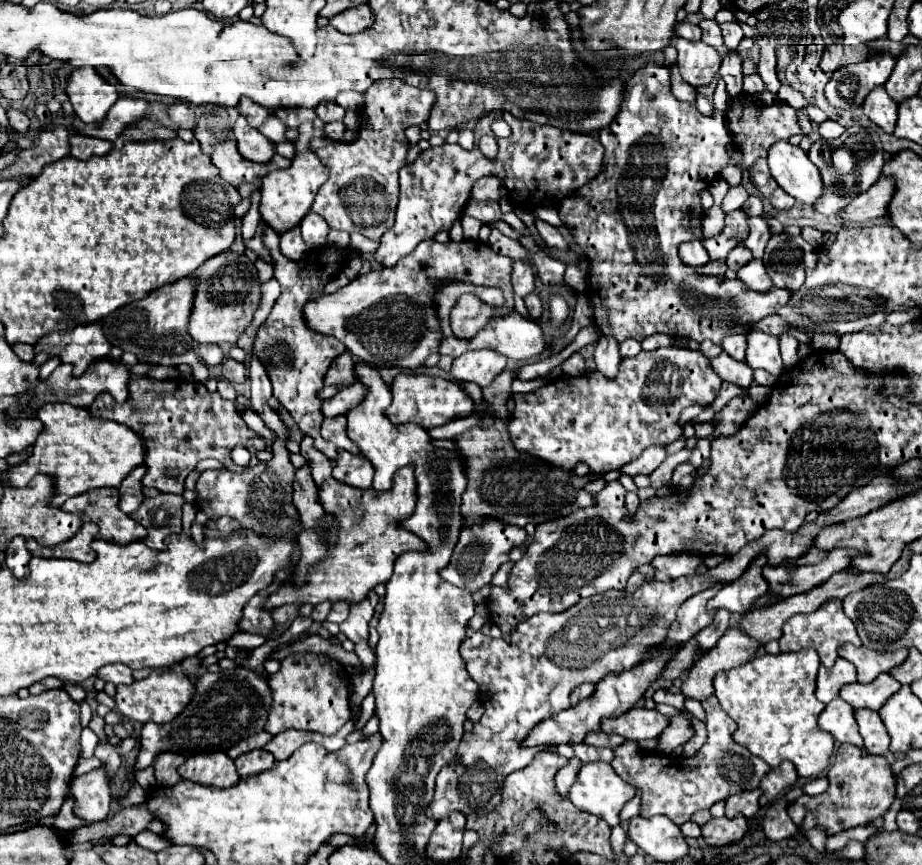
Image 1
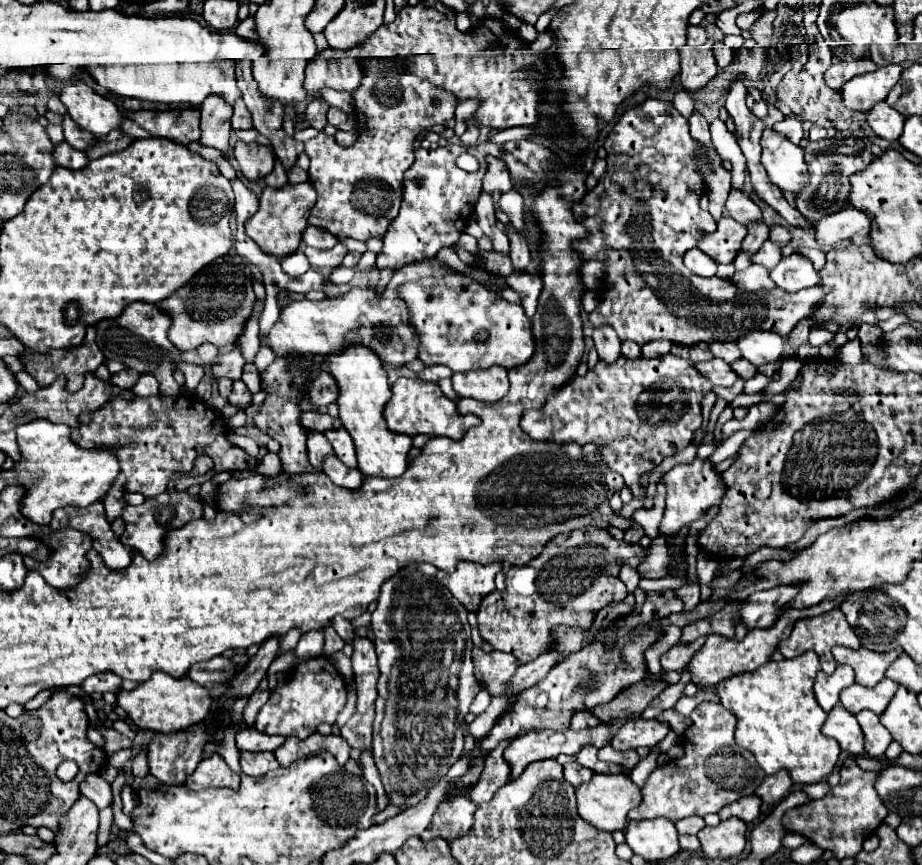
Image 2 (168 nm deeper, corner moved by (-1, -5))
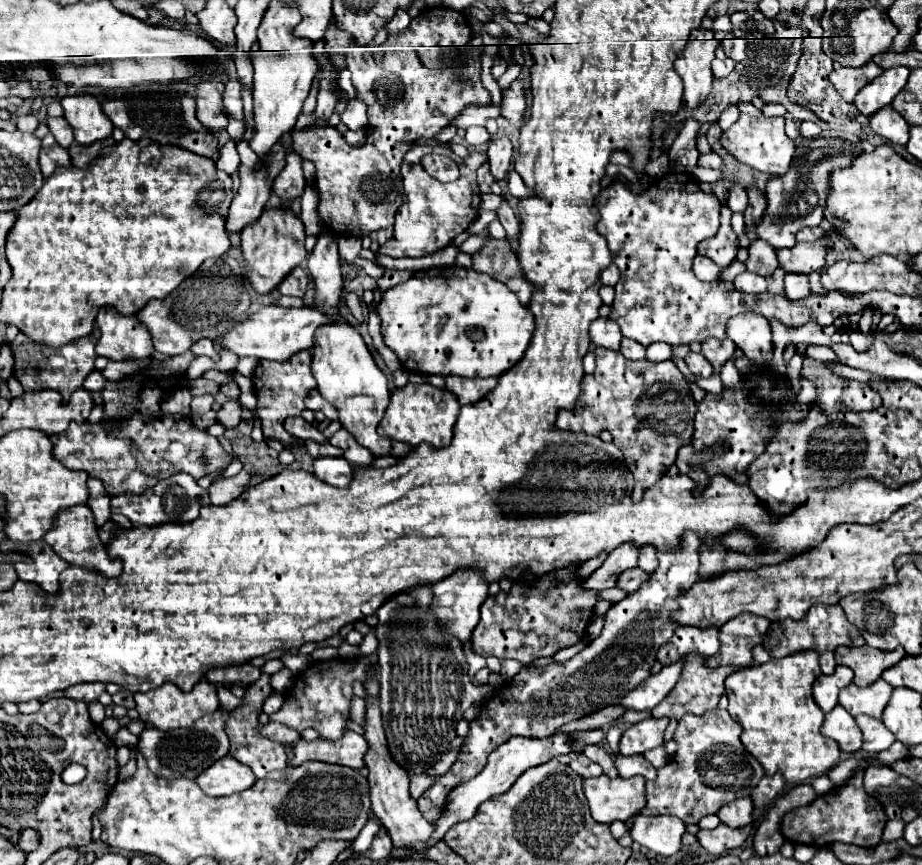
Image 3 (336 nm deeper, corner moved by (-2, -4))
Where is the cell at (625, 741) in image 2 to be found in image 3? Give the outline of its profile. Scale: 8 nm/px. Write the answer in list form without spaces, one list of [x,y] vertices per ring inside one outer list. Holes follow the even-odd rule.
[[[648,717],[628,727],[620,739],[620,753],[622,755],[640,755],[644,751],[660,747],[664,743],[666,727],[668,727],[668,717],[662,717],[662,719]]]

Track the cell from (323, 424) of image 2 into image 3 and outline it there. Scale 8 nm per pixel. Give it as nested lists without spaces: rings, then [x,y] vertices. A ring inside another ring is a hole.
[[[288,417],[284,421],[284,429],[292,437],[296,437],[300,441],[308,441],[308,439],[312,439],[312,441],[324,441],[324,435],[314,425],[306,423],[302,417]]]

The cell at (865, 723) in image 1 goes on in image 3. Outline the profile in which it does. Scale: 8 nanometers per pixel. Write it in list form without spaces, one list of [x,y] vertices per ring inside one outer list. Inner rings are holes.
[[[858,715],[856,723],[858,723],[860,731],[864,733],[864,745],[862,745],[862,749],[866,753],[870,753],[870,755],[886,751],[896,741],[896,737],[884,727],[884,723],[874,719],[874,717]]]

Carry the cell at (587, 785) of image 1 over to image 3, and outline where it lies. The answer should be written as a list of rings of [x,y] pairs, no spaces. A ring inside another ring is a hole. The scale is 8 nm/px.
[[[600,775],[596,779],[584,779],[584,795],[590,805],[590,813],[598,823],[628,821],[646,807],[646,779],[610,779]]]

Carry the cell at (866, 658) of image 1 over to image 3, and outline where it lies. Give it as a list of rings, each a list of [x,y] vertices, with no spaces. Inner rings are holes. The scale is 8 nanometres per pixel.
[[[868,645],[862,647],[838,647],[834,651],[836,663],[846,665],[854,671],[854,683],[860,687],[872,685],[876,679],[880,679],[882,671],[896,665],[906,651],[902,647],[896,647],[894,651],[880,651]]]

